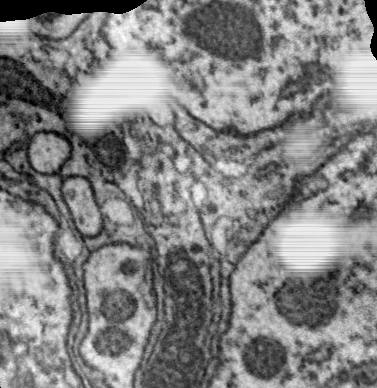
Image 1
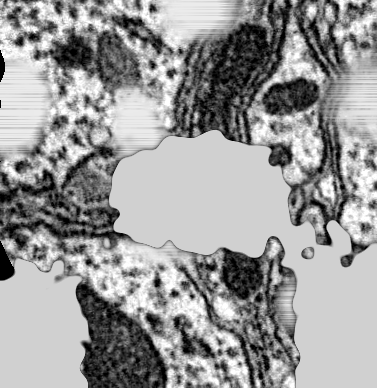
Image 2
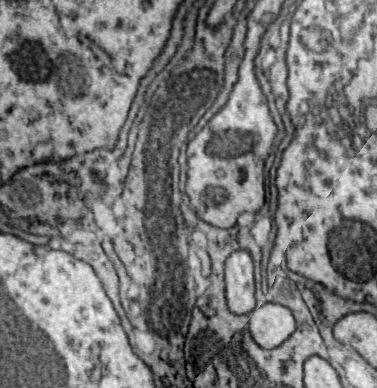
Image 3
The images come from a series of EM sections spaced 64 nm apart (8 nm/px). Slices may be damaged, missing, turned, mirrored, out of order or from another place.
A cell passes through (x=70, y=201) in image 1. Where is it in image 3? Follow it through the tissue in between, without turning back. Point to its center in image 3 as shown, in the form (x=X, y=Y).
(x=239, y=280)

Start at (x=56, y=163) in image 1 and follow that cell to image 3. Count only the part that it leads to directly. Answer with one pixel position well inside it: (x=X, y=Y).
(x=270, y=326)

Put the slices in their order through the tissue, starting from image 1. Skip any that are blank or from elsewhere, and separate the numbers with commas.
1, 2, 3

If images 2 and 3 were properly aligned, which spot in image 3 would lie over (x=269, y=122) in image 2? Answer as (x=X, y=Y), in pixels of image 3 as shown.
(x=215, y=161)

